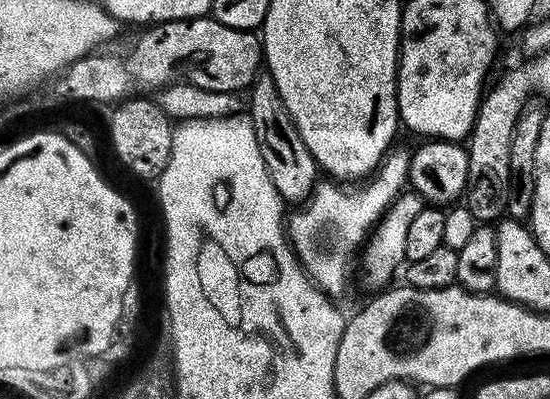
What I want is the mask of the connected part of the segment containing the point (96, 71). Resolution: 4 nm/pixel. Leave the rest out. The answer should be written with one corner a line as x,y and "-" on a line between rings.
211,17
175,19
169,23
157,23
141,31
144,32
137,37
136,43
130,44
129,47
109,46
91,55
84,55
78,61
74,61
72,66
64,68
62,74
55,80
57,93
73,95
84,103
112,105
137,93
152,93
148,91
155,92
157,89
167,88
177,81
188,83
191,87
197,87
203,91
236,93
232,91
242,90
243,92
251,88
261,74
264,48
261,36
256,31
230,29
230,25
222,25
222,21

